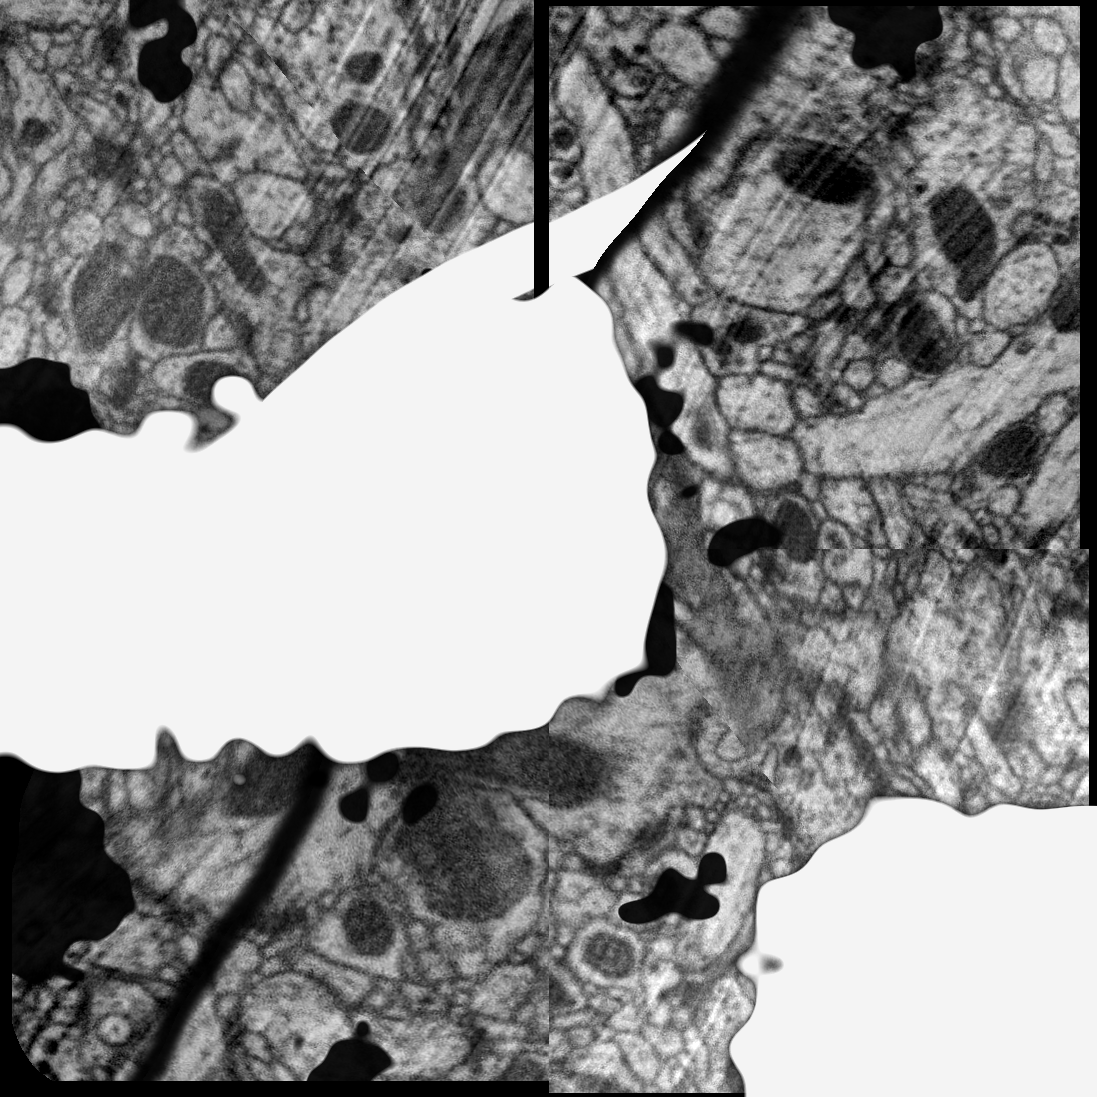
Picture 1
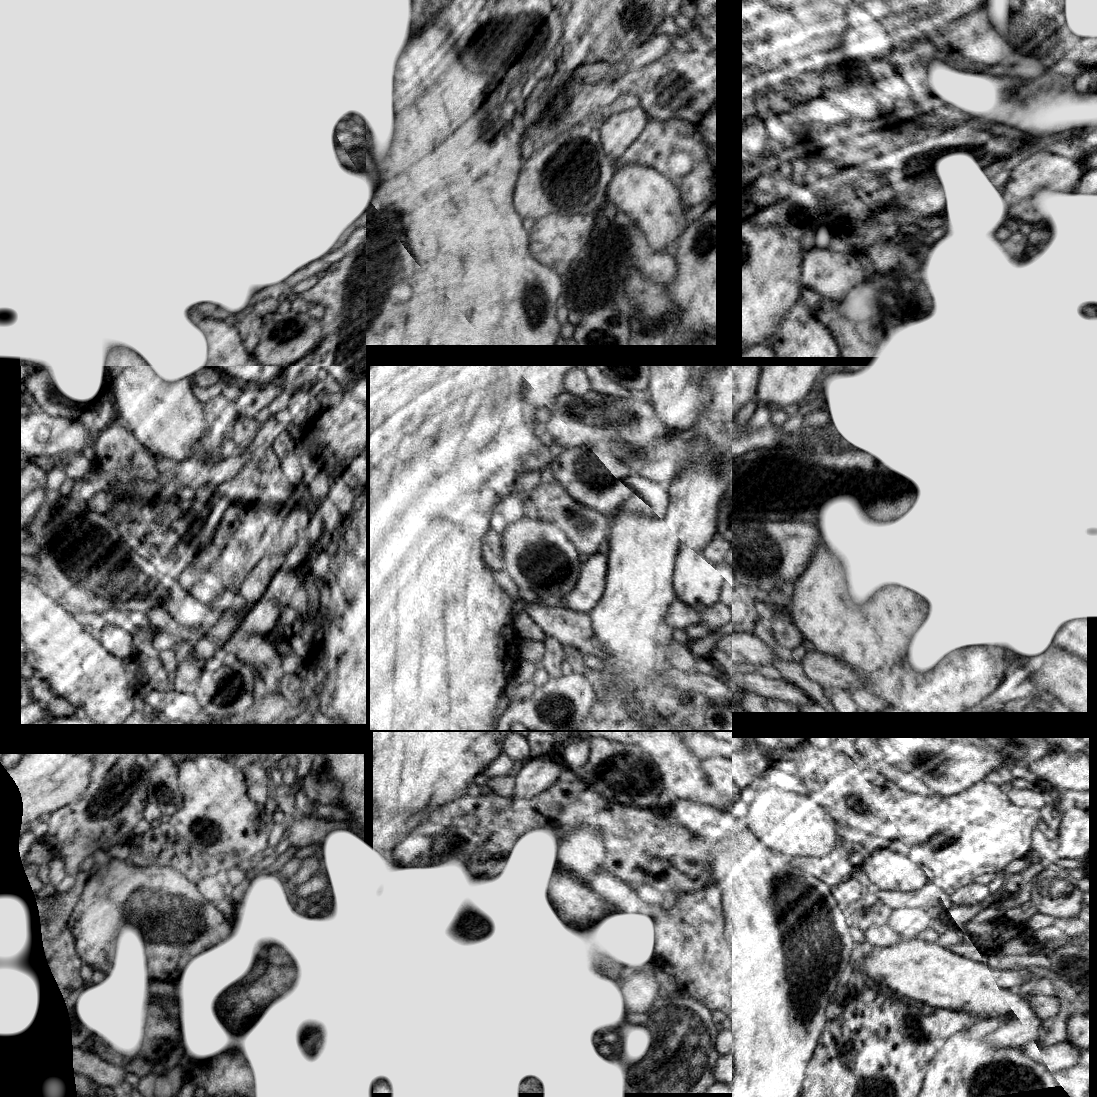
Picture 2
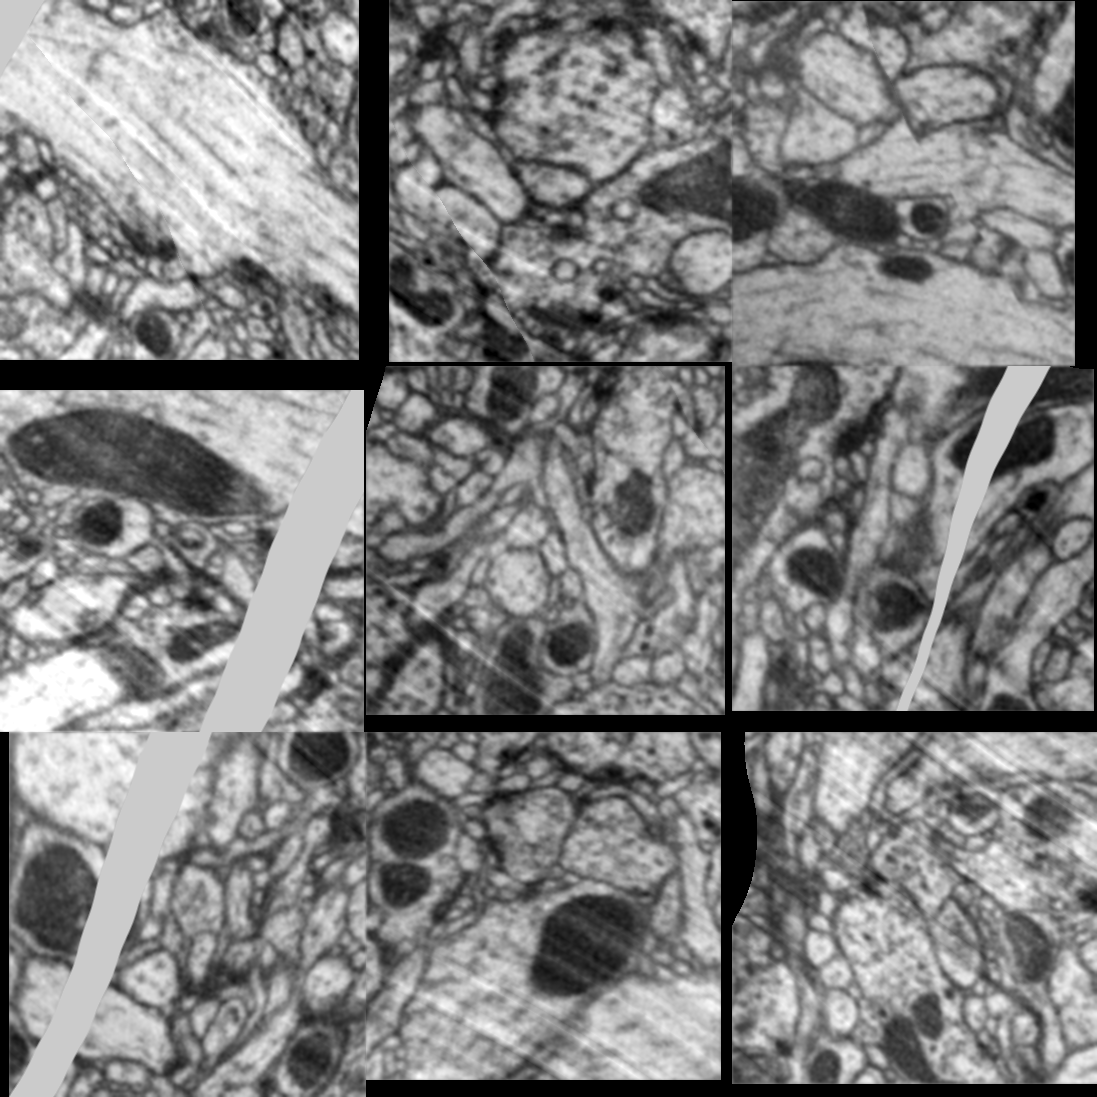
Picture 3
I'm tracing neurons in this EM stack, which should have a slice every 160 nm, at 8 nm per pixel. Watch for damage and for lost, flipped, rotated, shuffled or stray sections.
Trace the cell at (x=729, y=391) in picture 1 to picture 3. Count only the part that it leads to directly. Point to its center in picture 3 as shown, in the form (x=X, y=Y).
(x=155, y=981)

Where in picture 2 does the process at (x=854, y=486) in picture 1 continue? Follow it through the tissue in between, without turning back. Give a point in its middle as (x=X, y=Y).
(x=590, y=582)

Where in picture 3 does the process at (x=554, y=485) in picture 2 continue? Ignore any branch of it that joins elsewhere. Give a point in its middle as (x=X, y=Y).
(x=88, y=1080)

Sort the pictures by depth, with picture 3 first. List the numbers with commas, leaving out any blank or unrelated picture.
3, 2, 1

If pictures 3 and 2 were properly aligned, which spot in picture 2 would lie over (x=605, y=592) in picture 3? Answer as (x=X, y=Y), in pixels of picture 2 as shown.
(x=951, y=7)

